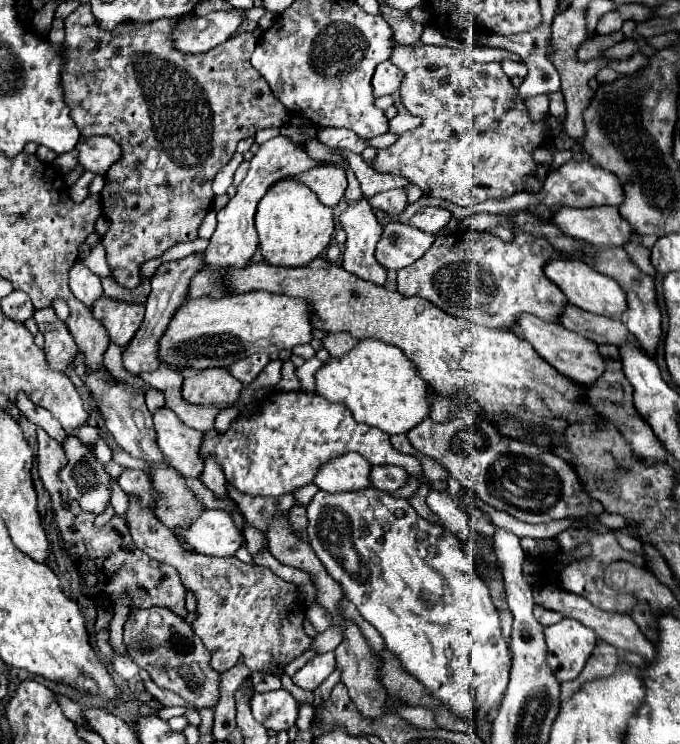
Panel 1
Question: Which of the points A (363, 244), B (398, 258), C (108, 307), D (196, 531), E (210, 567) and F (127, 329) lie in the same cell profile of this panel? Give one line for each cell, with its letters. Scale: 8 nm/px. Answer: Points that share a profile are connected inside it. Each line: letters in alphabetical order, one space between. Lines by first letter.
A
B
C F
D
E

